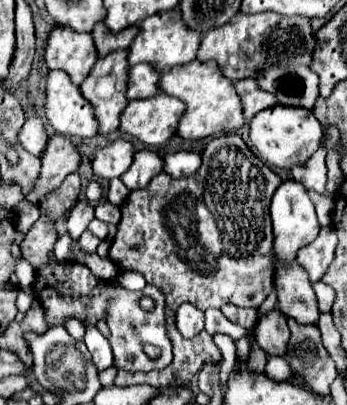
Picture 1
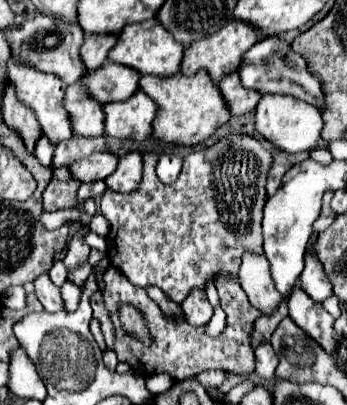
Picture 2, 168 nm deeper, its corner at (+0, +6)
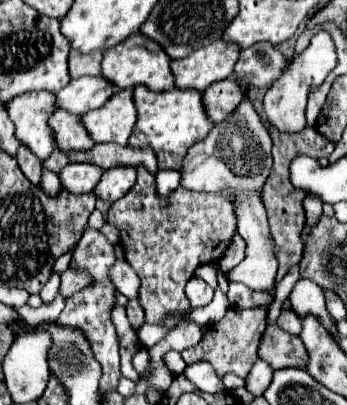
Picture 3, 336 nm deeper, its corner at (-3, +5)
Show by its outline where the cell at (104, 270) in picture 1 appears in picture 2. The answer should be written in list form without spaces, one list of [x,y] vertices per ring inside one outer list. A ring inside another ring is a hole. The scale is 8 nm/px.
[[[57,258],[57,260],[53,262],[53,268],[49,270],[49,276],[51,276],[51,280],[53,280],[53,284],[55,284],[55,286],[61,286],[61,284],[65,282],[65,276],[67,276],[67,274],[65,274],[63,260],[59,260],[59,258]]]

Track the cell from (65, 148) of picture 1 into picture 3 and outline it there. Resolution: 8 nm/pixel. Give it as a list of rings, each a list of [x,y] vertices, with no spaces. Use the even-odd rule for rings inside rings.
[[[102,143],[94,145],[90,151],[84,153],[68,153],[70,161],[76,163],[92,163],[100,169],[112,169],[112,167],[146,167],[152,175],[158,171],[156,155],[152,149],[132,149],[128,145],[112,145]]]

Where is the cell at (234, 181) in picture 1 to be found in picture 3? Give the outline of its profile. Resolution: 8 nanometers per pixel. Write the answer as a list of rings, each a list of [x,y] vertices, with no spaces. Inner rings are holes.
[[[144,167],[136,169],[134,187],[108,211],[108,223],[118,227],[126,261],[142,279],[140,305],[146,323],[162,323],[172,313],[188,313],[184,285],[202,263],[218,261],[236,233],[236,215],[228,199],[178,187],[168,197],[156,195],[156,181]]]

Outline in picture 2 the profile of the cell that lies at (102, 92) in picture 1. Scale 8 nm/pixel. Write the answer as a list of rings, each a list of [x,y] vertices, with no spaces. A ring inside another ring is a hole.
[[[75,82],[67,88],[65,110],[71,116],[73,134],[103,136],[105,134],[105,118],[103,118],[101,108],[103,108],[103,104],[99,100],[89,98],[89,94],[85,92],[85,84]]]

